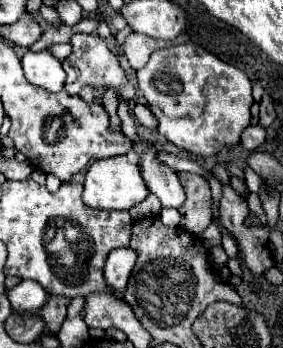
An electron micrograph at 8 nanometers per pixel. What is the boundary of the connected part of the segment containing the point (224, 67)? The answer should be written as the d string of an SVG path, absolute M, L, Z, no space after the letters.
M192 41L156 49L136 77L158 119L158 133L192 157L212 157L220 147L238 145L242 131L250 125L250 105L254 103L250 79Z

